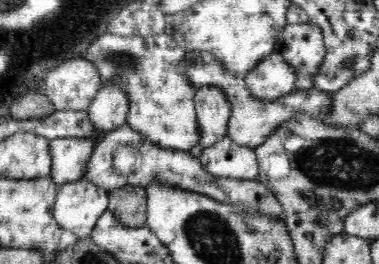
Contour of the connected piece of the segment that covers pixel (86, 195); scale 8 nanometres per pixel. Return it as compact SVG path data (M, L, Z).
M83 178L59 185L52 216L61 229L89 239L99 216L109 207L109 192Z

